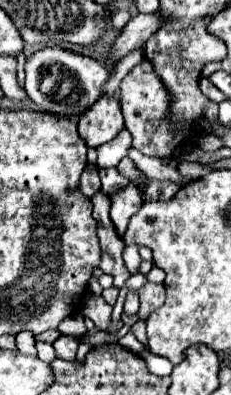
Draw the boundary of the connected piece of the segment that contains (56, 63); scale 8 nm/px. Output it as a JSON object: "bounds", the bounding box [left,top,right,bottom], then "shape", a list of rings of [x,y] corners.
{"bounds":[26,47,108,117],"shape":[[[46,47],[34,53],[26,61],[26,93],[28,99],[44,113],[56,113],[66,117],[78,117],[90,109],[100,97],[104,97],[104,83],[108,81],[108,69],[86,55],[70,53],[58,47]]]}

